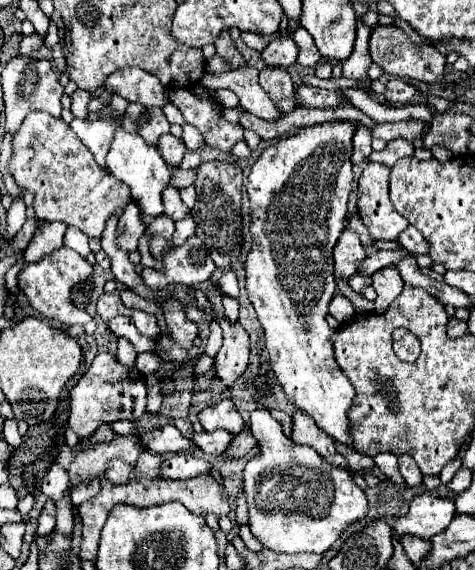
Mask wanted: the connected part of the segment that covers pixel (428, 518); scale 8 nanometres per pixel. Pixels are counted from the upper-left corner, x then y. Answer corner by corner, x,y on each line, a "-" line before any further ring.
434,494
416,496
410,504
410,512
396,520
394,532
398,536
418,536
422,540
430,540
430,536
442,532
442,528
450,524
454,512
454,502
448,498

